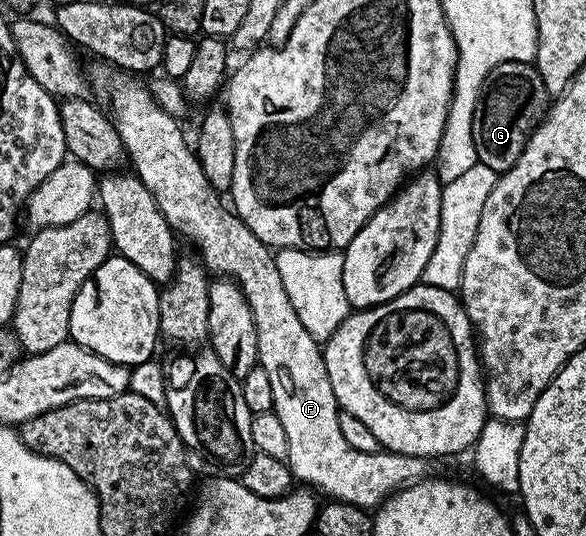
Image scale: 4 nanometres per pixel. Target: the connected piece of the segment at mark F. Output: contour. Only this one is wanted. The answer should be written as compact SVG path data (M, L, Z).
M129 74L115 75L106 82L105 92L113 96L111 119L119 130L128 163L133 163L132 171L143 182L143 186L151 190L151 198L155 198L163 218L167 218L174 233L179 234L182 241L190 240L197 247L196 255L205 265L205 271L217 278L232 278L247 298L247 306L251 306L257 335L257 362L259 367L267 370L267 378L271 378L271 391L275 393L272 412L279 418L279 422L283 422L283 431L287 434L289 471L300 483L301 480L305 483L302 485L318 493L326 492L326 497L351 502L366 510L376 509L401 488L426 479L430 475L430 461L426 457L384 450L360 452L344 440L343 433L339 431L339 405L335 390L331 390L331 378L327 378L322 345L309 333L307 326L299 322L299 314L295 314L295 306L291 306L291 298L287 298L287 290L283 290L283 278L279 278L276 255L268 244L251 234L249 227L237 217L232 207L227 206L226 201L225 204L221 201L224 199L211 186L211 182L207 182L207 174L203 174L203 166L199 166L196 151L190 141L189 144L185 141L185 132L177 125L178 117L163 111L153 99L150 89L146 85L144 88L137 81L140 79Z

